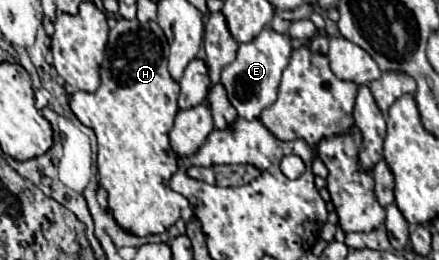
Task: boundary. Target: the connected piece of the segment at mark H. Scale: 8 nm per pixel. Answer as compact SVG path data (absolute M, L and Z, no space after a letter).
M120 19L112 29L106 45L106 57L102 61L100 77L102 83L94 93L76 91L70 97L70 107L78 121L90 127L98 139L98 175L100 185L108 191L108 207L120 227L146 237L152 233L162 233L174 225L182 215L182 207L188 201L170 189L168 181L178 169L178 157L170 147L168 131L172 129L174 117L178 113L178 81L174 81L166 69L168 61L168 41L156 21L140 23L138 19Z

